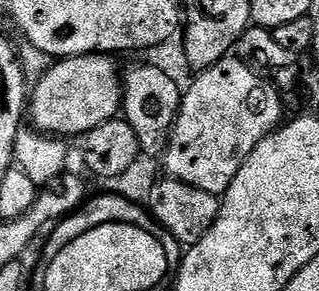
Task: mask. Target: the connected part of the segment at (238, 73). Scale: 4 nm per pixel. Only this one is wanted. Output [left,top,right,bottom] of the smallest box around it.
[164,56,283,195]

